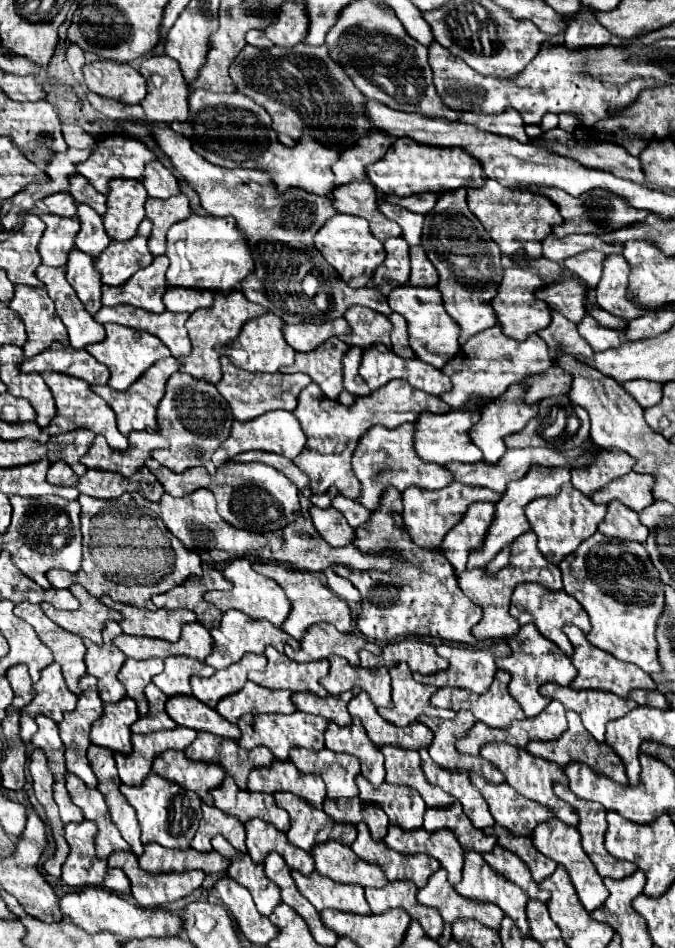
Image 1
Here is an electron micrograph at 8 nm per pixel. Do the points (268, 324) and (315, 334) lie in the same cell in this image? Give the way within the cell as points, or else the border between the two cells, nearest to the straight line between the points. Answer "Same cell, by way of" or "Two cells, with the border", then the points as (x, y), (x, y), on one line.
Two cells, with the border (285, 324), (282, 327), (284, 339), (288, 342), (288, 345), (291, 345), (297, 352)

